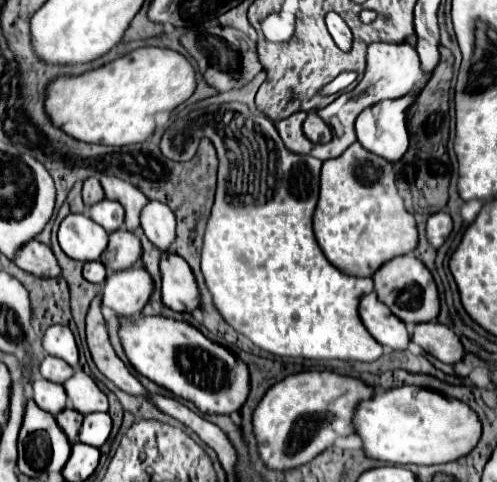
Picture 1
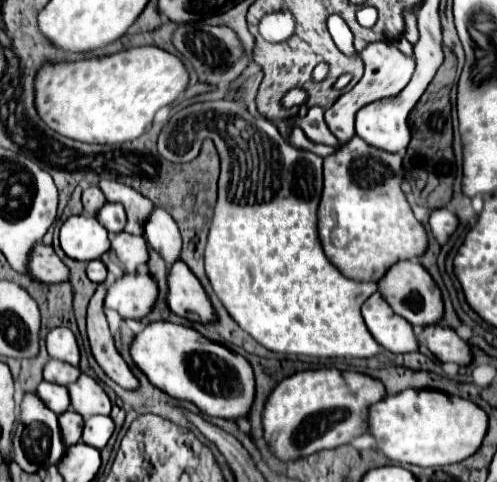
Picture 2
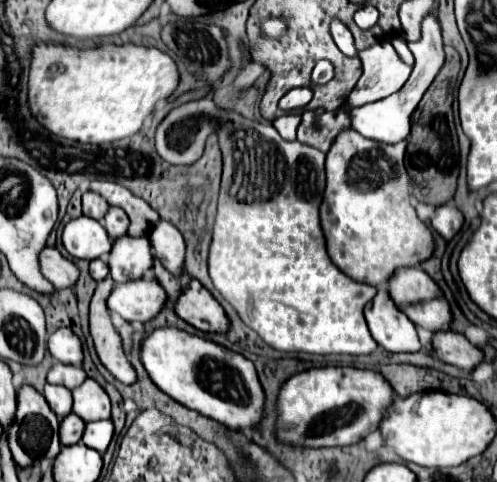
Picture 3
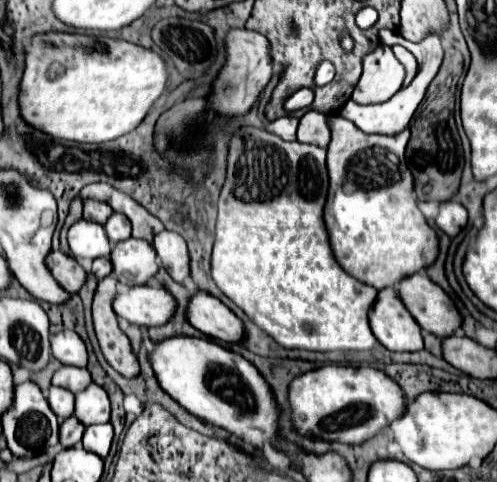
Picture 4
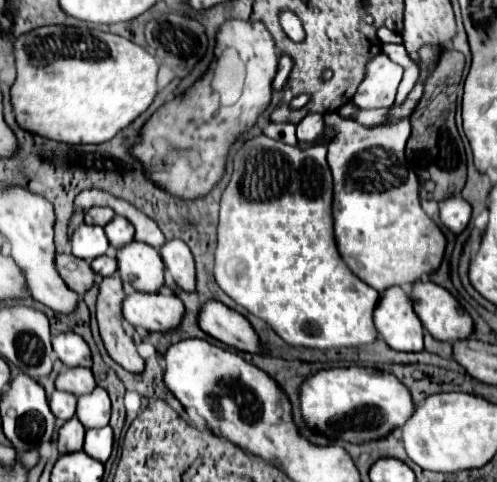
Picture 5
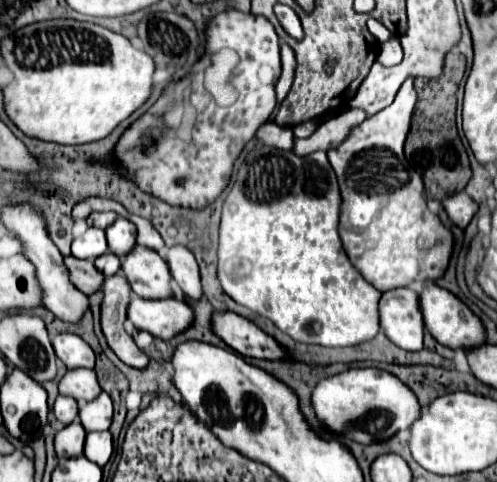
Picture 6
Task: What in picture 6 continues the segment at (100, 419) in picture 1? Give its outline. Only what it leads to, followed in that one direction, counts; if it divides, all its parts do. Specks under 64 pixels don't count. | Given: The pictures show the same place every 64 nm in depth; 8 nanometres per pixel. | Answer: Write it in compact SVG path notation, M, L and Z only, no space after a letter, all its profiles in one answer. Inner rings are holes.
M110 430L104 432L88 432L84 444L84 456L100 466L104 466L112 456L112 434Z

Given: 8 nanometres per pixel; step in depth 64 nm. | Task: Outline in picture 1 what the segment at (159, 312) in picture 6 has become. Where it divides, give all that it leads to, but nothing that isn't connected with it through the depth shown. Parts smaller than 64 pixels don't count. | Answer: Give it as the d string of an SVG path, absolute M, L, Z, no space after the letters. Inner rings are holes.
M142 266L110 272L104 284L104 304L118 316L138 316L152 294L152 278Z

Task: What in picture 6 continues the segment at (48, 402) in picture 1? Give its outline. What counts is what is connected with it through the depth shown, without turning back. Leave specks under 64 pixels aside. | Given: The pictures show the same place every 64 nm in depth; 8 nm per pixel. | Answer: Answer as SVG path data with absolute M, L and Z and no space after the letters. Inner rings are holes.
M58 396L56 402L54 402L54 414L56 418L62 422L62 424L70 424L76 416L78 416L78 406L76 406L76 400L70 398L70 396Z

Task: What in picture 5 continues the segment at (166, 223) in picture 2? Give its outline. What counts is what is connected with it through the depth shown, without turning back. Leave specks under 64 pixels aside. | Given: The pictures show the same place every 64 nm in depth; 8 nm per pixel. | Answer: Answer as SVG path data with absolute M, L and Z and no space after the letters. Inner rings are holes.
M166 240L160 246L160 256L164 260L166 272L174 278L174 282L184 288L184 290L194 290L196 288L196 278L194 278L194 258L190 248L178 240Z

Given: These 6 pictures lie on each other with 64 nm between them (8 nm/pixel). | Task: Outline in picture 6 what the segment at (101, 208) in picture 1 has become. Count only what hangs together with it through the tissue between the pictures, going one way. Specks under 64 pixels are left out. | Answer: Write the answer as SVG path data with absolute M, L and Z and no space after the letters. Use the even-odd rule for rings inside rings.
M118 216L116 222L106 228L106 238L110 252L120 258L124 256L124 252L128 252L128 248L132 248L132 244L136 244L136 226L130 220Z

